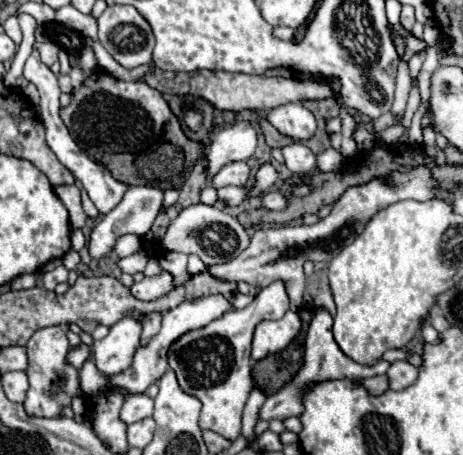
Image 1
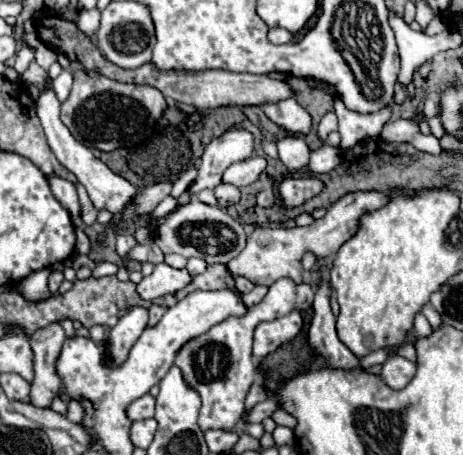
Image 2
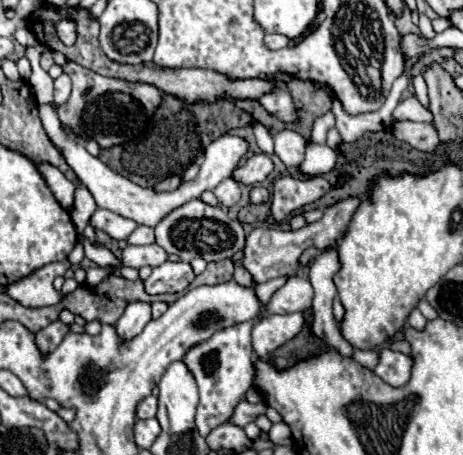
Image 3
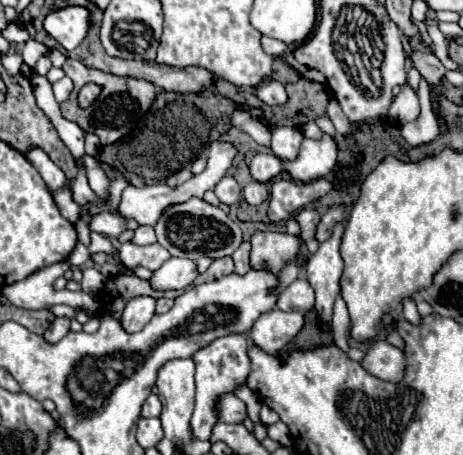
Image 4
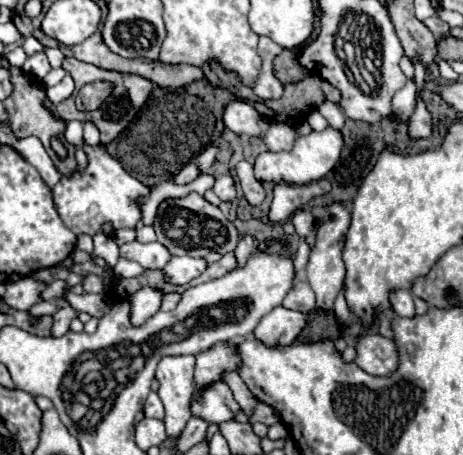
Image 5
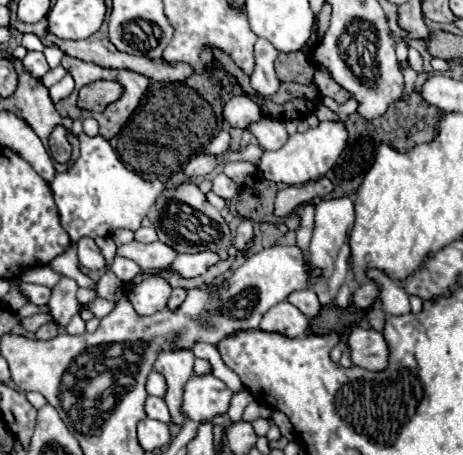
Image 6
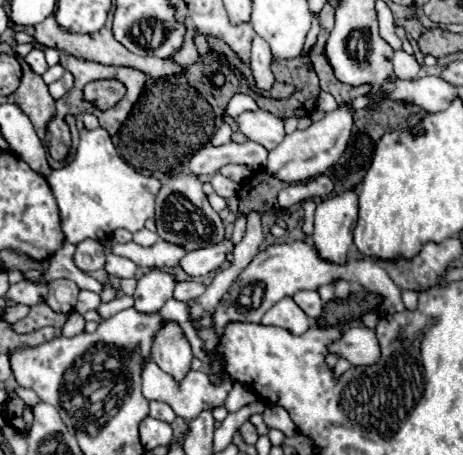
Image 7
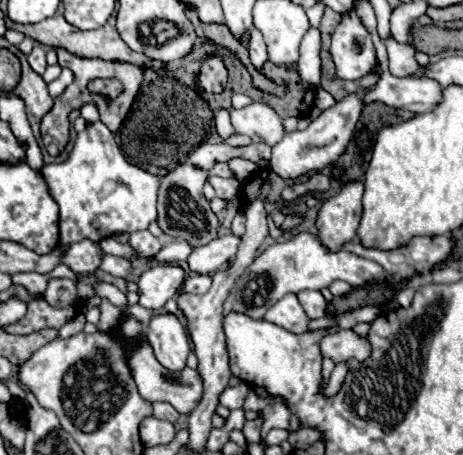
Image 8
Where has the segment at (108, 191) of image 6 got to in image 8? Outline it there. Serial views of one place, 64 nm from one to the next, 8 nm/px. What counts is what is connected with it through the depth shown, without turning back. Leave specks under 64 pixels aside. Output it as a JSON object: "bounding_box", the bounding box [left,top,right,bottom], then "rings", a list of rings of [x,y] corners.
{"bounding_box":[42,122,160,244],"rings":[[[104,122],[88,124],[76,138],[72,152],[64,162],[46,164],[42,176],[48,184],[50,196],[60,208],[60,244],[88,240],[102,240],[118,232],[146,230],[156,220],[156,198],[160,178],[130,164],[118,148],[114,134]]]}

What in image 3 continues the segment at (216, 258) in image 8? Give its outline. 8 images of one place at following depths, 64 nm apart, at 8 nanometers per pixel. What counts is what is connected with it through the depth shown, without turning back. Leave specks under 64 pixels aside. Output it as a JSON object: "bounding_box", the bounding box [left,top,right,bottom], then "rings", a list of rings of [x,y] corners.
{"bounding_box":[144,260,196,294],"rings":[[[166,260],[162,266],[154,268],[150,278],[144,282],[148,294],[166,294],[166,292],[182,292],[186,290],[196,274],[188,262],[172,262]]]}

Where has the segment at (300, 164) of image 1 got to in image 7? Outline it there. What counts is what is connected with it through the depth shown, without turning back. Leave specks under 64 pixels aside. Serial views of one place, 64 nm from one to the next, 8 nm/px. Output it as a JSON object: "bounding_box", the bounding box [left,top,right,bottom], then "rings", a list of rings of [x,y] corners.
{"bounding_box":[234,108,284,150],"rings":[[[258,108],[258,110],[242,112],[234,120],[244,136],[262,144],[268,150],[276,148],[284,140],[284,122],[268,110]]]}

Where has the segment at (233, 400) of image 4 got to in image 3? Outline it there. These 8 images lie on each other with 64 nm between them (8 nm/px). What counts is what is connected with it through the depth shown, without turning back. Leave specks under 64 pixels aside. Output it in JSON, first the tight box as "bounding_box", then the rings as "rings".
{"bounding_box":[230,400,266,426],"rings":[[[240,400],[240,404],[232,412],[232,420],[230,422],[236,424],[236,426],[246,426],[248,422],[254,422],[254,418],[258,414],[264,414],[264,410],[266,410],[266,404],[264,402],[250,404],[248,400]]]}

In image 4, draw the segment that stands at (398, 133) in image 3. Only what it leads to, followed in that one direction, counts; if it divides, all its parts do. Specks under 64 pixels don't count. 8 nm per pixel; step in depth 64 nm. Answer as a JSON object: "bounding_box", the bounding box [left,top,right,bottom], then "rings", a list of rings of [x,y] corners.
{"bounding_box":[400,78,440,146],"rings":[[[424,78],[420,80],[420,86],[418,86],[418,98],[420,98],[420,116],[414,122],[404,124],[400,128],[404,140],[412,146],[432,142],[440,134],[438,120],[436,120],[432,106],[430,106],[430,86]]]}

